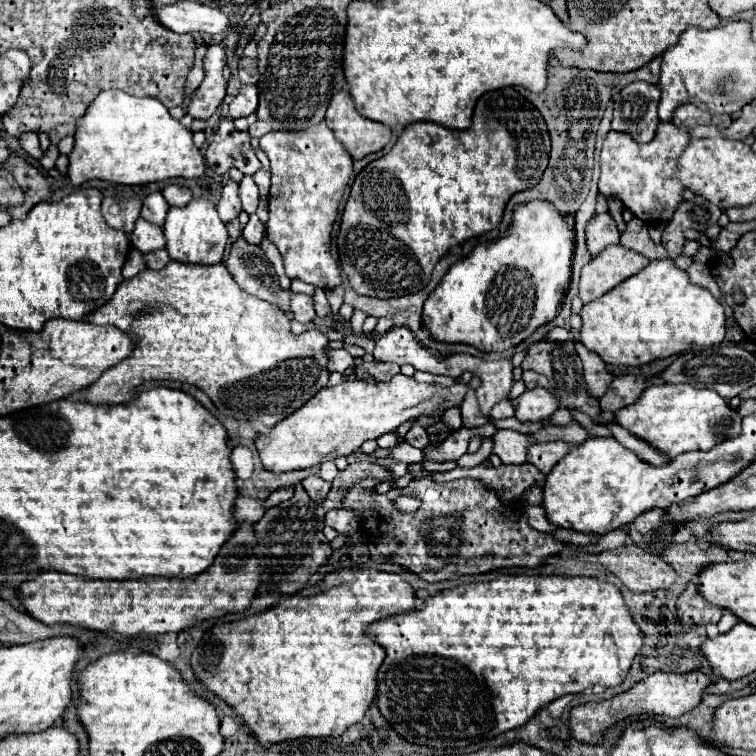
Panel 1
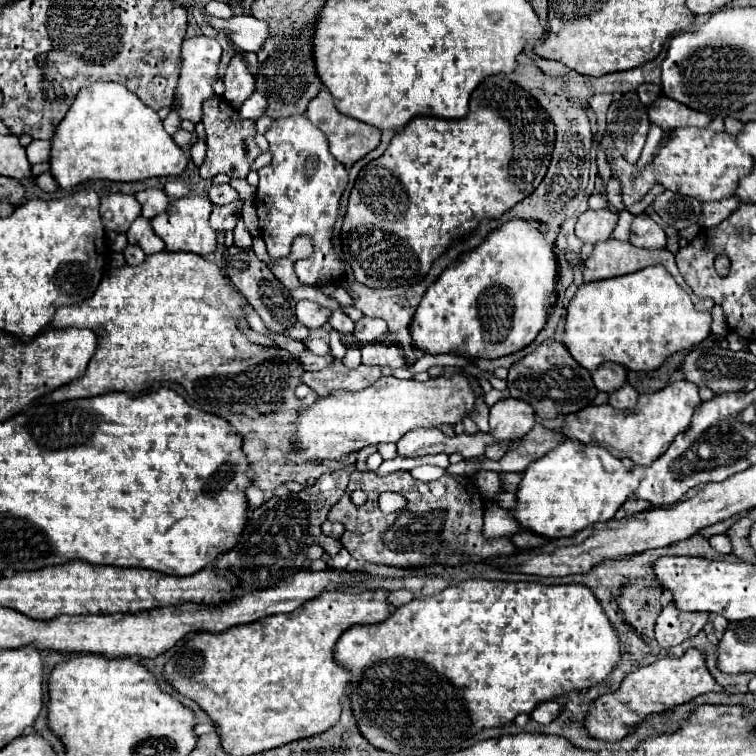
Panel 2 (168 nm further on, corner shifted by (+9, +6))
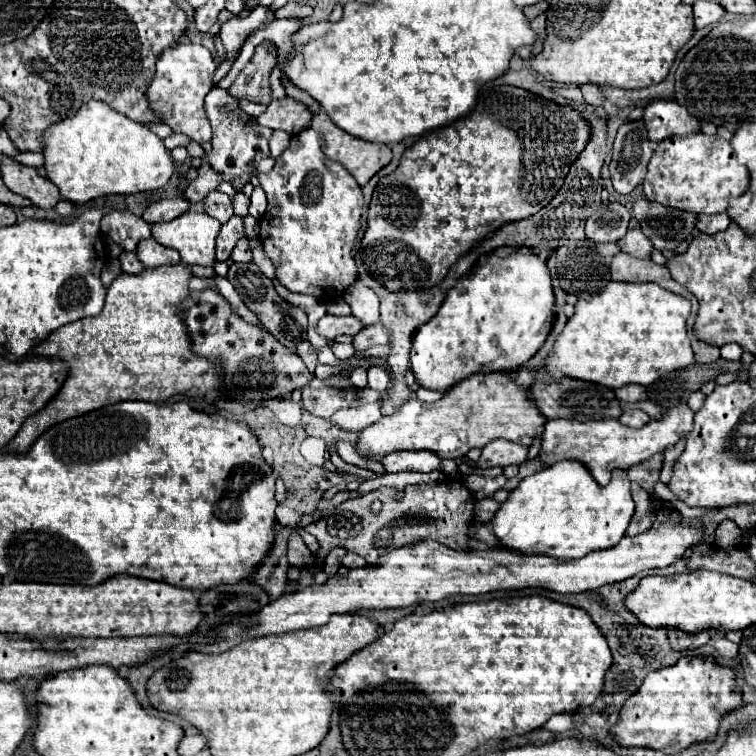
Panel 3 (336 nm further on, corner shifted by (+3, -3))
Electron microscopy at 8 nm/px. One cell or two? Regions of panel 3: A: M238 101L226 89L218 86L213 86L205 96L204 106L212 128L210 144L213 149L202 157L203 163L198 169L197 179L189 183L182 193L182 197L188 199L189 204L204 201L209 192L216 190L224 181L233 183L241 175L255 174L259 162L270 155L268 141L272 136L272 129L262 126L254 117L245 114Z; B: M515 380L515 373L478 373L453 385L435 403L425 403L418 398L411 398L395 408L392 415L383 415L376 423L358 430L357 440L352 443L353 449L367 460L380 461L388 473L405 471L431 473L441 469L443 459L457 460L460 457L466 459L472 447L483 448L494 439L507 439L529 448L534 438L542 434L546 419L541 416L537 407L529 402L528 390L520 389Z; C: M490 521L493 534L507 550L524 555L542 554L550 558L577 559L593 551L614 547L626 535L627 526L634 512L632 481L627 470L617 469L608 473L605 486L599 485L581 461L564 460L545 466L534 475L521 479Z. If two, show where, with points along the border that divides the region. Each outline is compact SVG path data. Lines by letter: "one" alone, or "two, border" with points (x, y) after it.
A: one
B: two, border (442, 459), (431, 450), (395, 450), (380, 462)
C: one

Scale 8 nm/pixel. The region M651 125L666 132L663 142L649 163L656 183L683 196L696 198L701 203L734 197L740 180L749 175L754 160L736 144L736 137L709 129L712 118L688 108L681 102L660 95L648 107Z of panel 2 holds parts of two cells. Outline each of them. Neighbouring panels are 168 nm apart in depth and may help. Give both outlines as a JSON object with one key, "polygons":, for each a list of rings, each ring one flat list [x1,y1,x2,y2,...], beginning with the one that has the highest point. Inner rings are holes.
{"polygons":[[[664,95,658,96,648,107,648,118,651,125,657,125,666,133,677,127,707,128,712,120,707,114,688,108]],[[677,127,665,134,663,142,649,163,656,183,701,203,734,197,740,180,749,175,754,160,736,144,736,137,721,131,696,127]]]}

